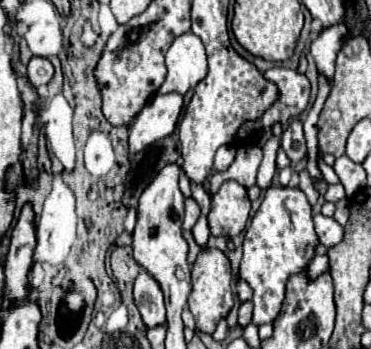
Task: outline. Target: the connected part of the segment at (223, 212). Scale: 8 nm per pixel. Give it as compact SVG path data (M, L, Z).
M226 180L212 198L212 208L208 216L210 232L214 236L232 238L244 230L248 214L250 200L246 188L240 186L236 180Z

